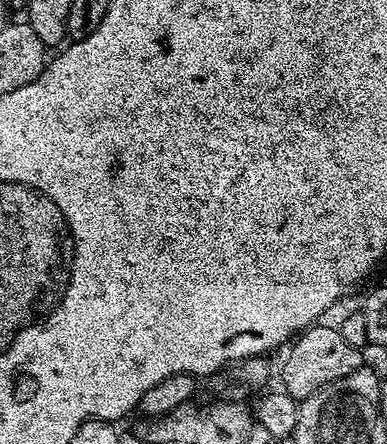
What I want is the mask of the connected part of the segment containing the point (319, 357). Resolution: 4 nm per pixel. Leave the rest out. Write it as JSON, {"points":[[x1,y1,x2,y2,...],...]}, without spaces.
{"points":[[316,325,308,327,290,344,291,352,283,363,282,390,293,396,296,401,309,398,317,389,337,381,341,377,349,377,357,368,364,366,364,352,360,348,349,345,345,337,341,337,338,326,323,327]]}

